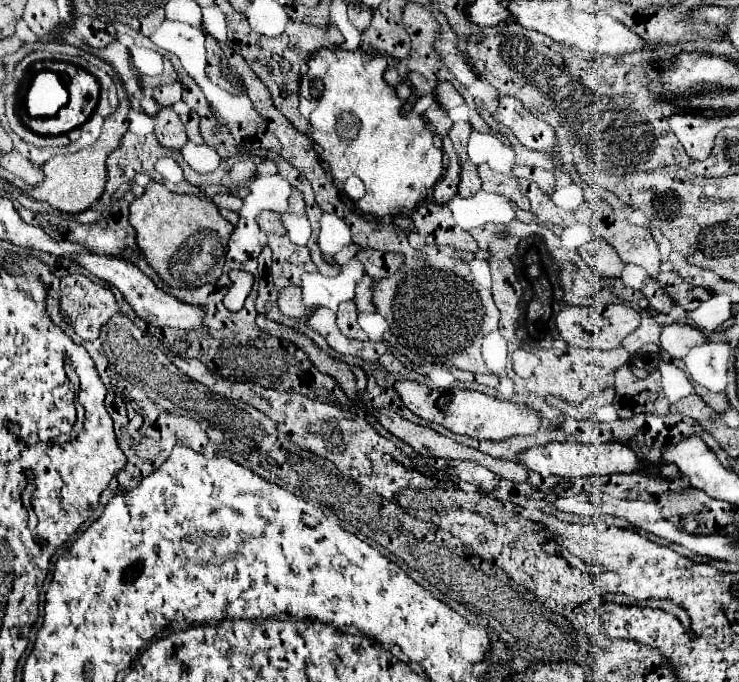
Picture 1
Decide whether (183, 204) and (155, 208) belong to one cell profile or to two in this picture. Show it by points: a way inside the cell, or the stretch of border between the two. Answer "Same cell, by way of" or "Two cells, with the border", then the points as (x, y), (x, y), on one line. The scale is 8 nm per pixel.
Same cell, by way of (172, 219)

